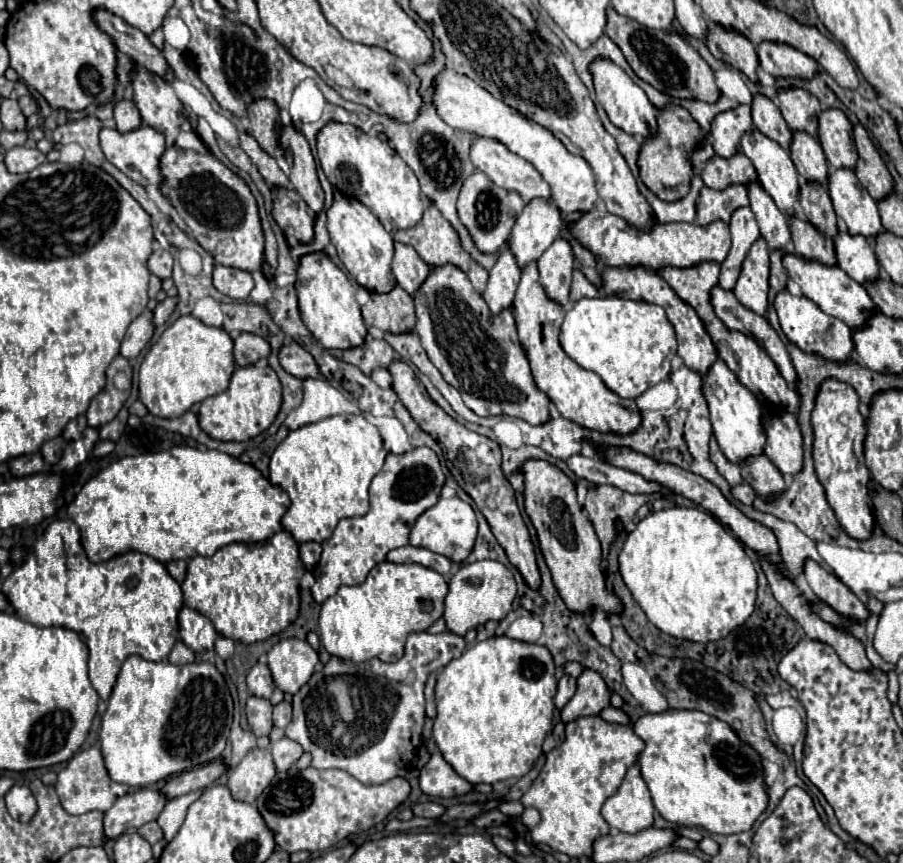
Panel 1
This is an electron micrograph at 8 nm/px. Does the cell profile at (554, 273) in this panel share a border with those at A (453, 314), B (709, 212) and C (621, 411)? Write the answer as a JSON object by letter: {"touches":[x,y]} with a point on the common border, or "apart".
{"A":"apart","B":"apart","C":{"touches":[544,289]}}

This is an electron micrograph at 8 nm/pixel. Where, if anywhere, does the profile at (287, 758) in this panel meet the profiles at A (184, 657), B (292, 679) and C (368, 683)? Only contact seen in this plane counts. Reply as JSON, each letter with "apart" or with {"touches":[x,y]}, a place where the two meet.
{"A":"apart","B":"apart","C":{"touches":[294,740]}}

